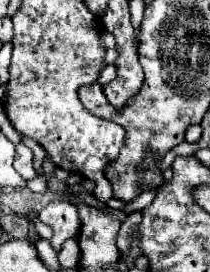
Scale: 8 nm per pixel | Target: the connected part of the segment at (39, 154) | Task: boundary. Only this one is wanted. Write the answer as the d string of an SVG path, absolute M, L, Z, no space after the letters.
M24 137L24 139L22 139L22 143L24 143L24 145L30 145L30 149L34 151L34 169L36 169L36 173L38 173L38 175L42 175L42 163L44 163L46 151L44 151L44 149L34 141L34 139Z

